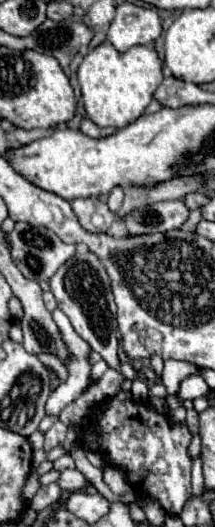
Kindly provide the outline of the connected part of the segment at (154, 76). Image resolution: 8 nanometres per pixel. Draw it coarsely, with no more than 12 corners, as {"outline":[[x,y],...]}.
{"outline":[[136,45],[78,67],[86,117],[122,129],[152,101],[162,61]]}

